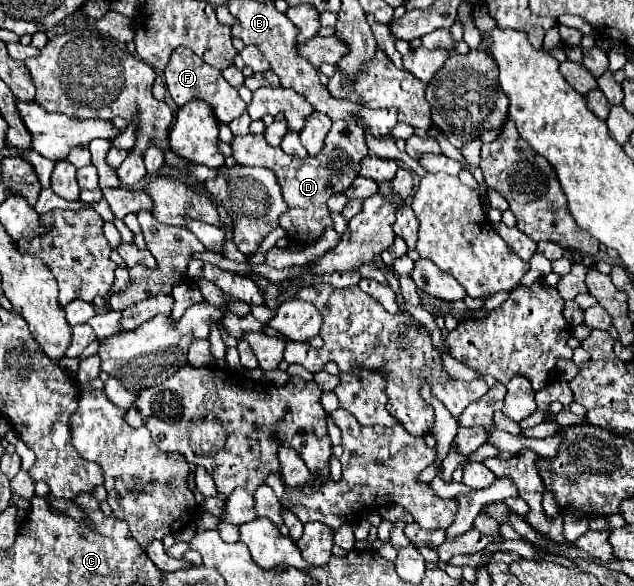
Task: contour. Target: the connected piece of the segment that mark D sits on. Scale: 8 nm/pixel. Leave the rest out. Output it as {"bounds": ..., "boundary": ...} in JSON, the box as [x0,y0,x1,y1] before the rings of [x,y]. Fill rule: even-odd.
{"bounds":[231,121,369,245],"boundary":[[[335,121],[327,135],[323,151],[317,157],[299,159],[299,157],[285,155],[281,151],[281,147],[269,147],[269,143],[265,143],[263,135],[253,135],[253,133],[235,137],[231,147],[233,147],[233,157],[237,159],[239,165],[267,167],[275,173],[283,199],[289,207],[279,217],[279,227],[287,231],[287,237],[293,245],[313,245],[323,235],[325,227],[333,225],[329,209],[327,209],[327,199],[337,191],[347,191],[347,187],[357,177],[357,167],[359,167],[361,159],[369,151],[363,129],[353,121],[351,123]]]}

